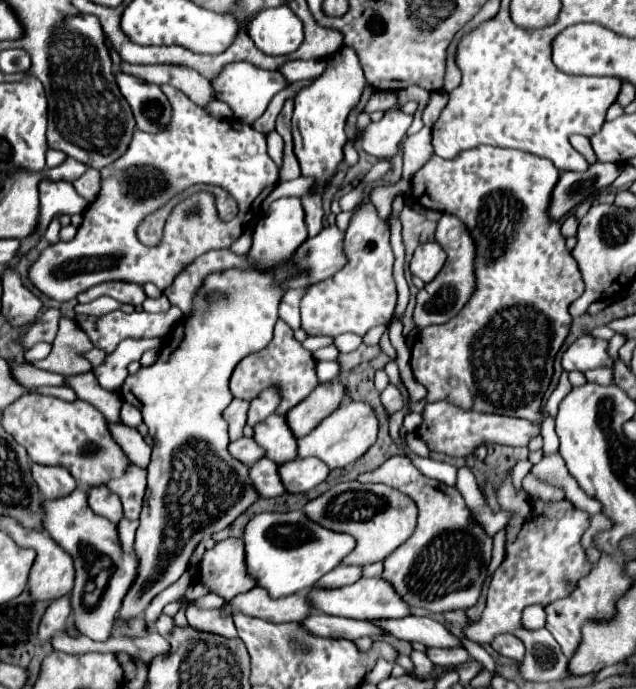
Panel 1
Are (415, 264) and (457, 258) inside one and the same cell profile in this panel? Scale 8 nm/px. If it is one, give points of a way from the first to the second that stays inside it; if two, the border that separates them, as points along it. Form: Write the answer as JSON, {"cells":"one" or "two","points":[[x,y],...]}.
{"cells":"two","points":[[425,284],[430,283],[430,281],[436,278],[436,275],[443,269],[447,259],[446,252],[442,249],[442,246],[434,240]]}

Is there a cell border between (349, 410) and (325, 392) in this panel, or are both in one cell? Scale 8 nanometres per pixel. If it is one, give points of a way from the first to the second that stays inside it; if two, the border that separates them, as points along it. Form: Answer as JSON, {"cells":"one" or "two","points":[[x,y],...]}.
{"cells":"two","points":[[297,440],[308,435],[312,429],[315,429],[320,424],[320,421],[331,415],[343,403],[343,400],[346,399]]}

